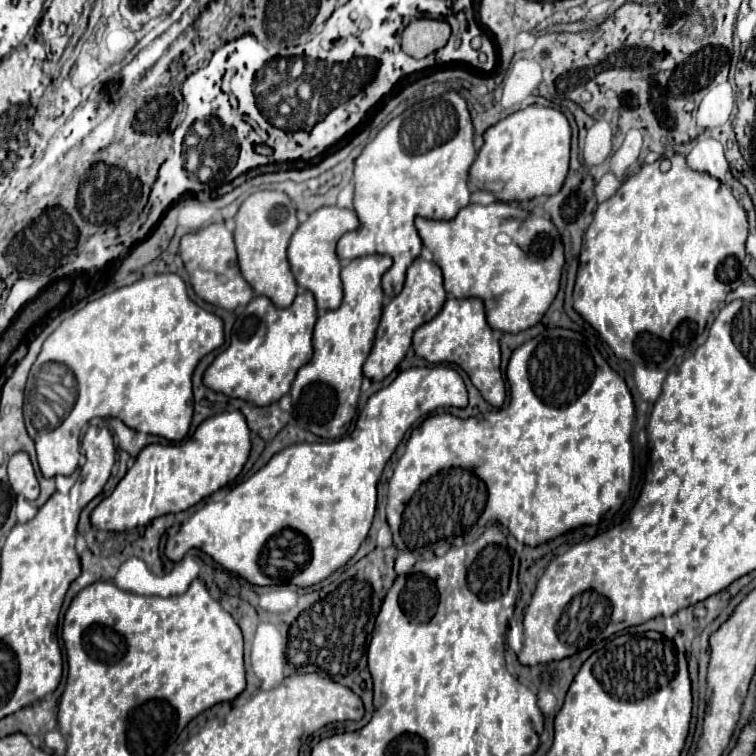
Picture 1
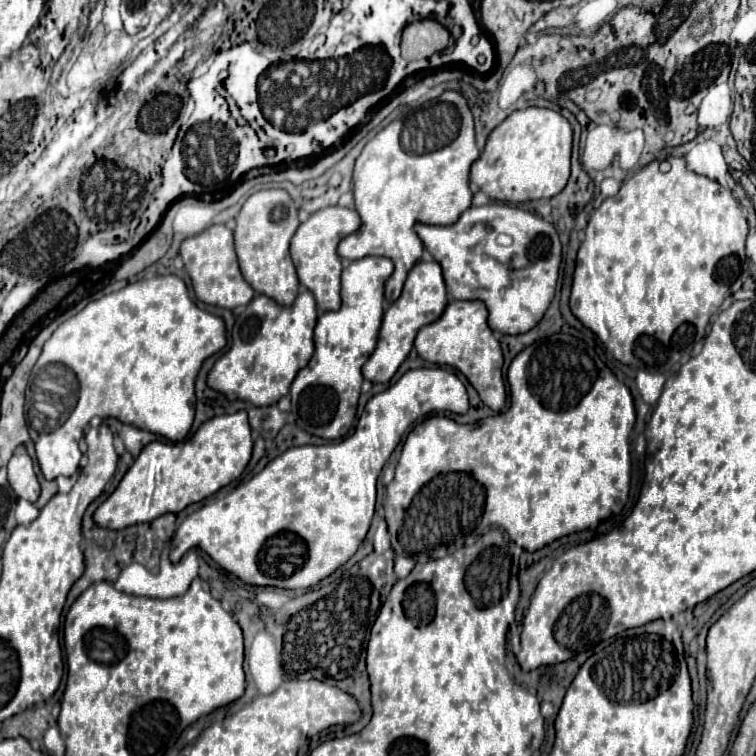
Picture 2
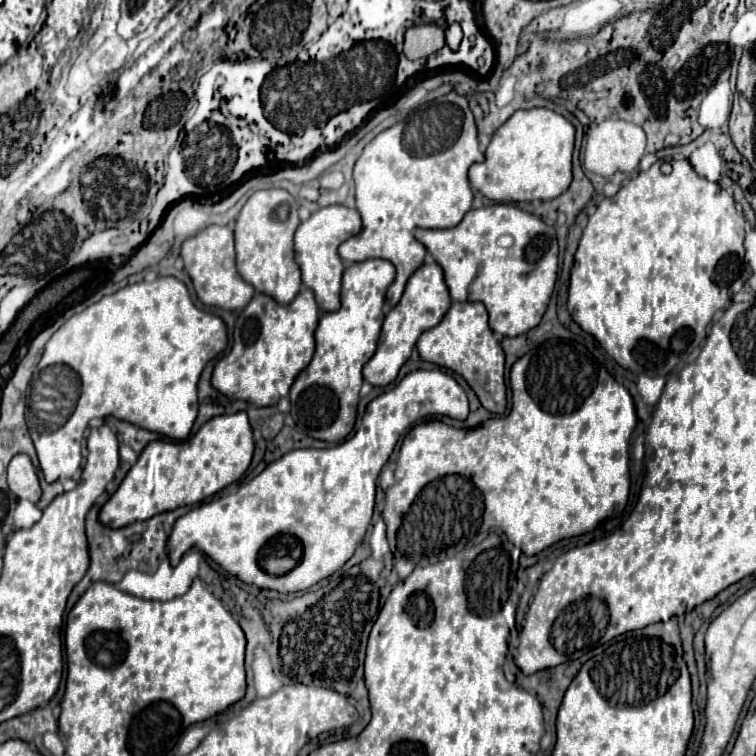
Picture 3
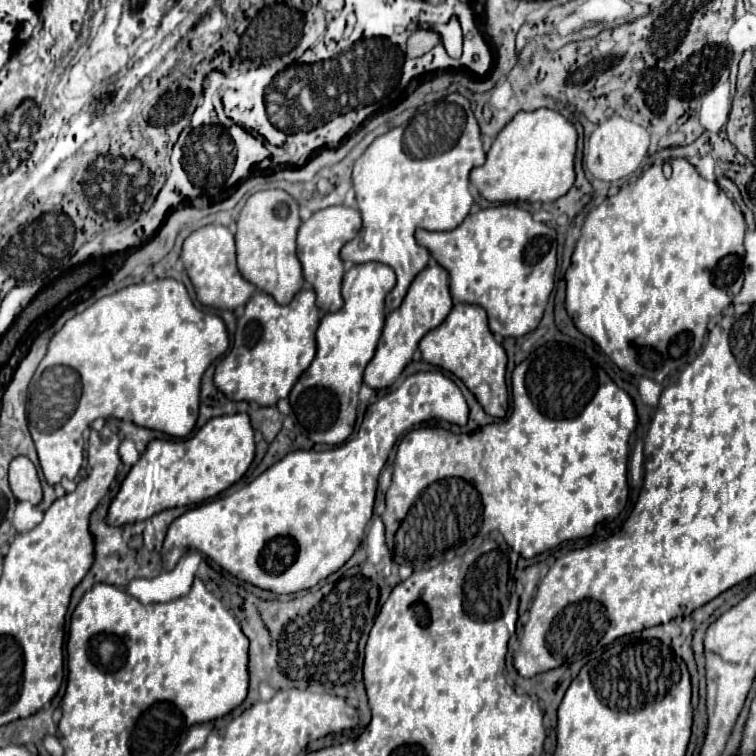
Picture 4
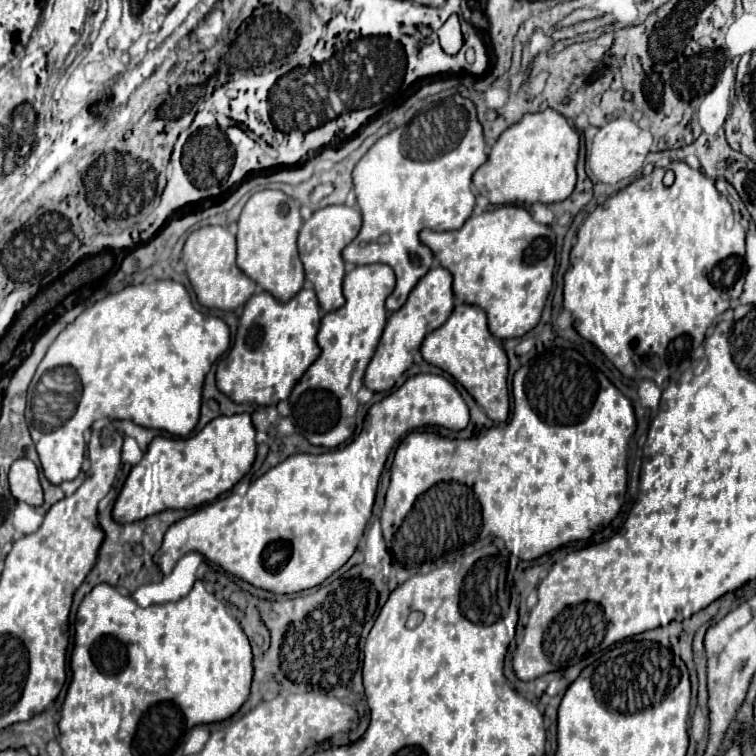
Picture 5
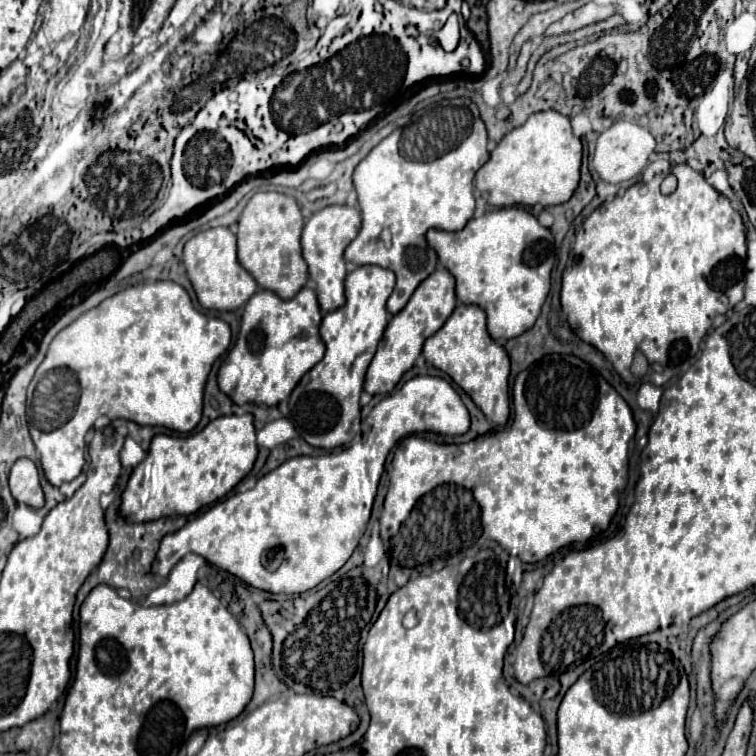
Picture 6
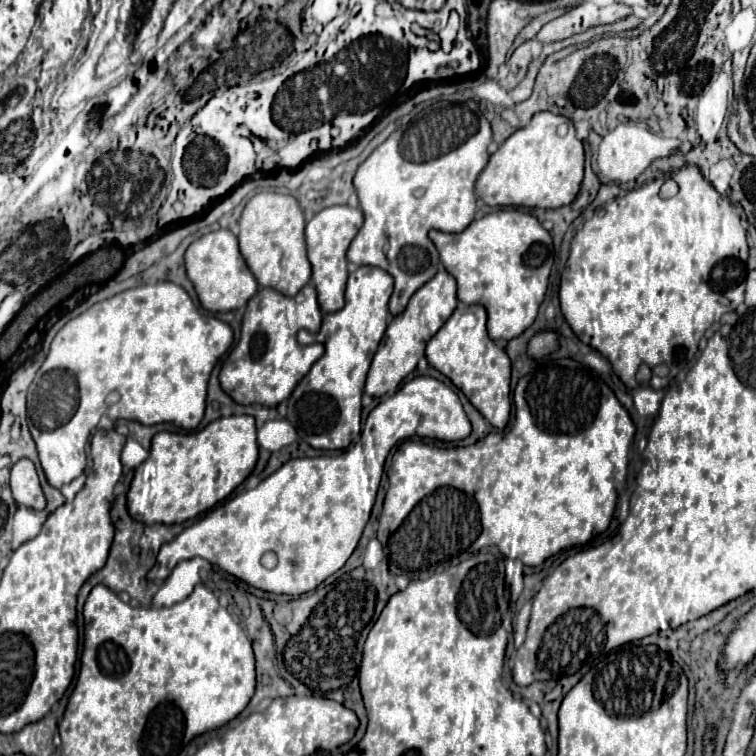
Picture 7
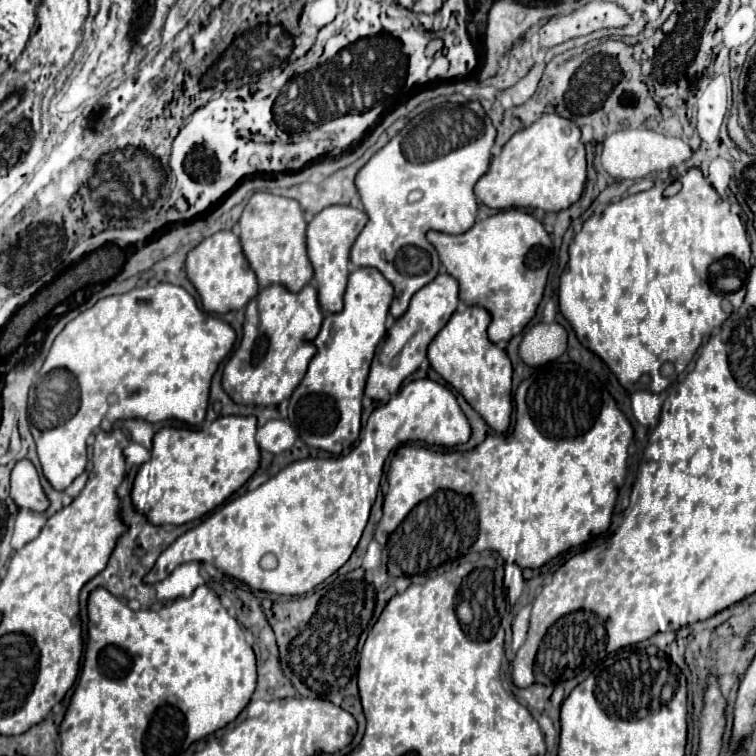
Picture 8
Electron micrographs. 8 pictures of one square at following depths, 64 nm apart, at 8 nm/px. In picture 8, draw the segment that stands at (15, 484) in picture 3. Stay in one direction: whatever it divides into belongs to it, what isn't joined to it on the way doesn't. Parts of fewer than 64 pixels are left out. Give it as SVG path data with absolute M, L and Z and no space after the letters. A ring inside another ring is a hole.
M20 460L12 468L12 500L20 508L30 508L34 512L44 512L48 508L48 498L40 486L38 472L30 460Z

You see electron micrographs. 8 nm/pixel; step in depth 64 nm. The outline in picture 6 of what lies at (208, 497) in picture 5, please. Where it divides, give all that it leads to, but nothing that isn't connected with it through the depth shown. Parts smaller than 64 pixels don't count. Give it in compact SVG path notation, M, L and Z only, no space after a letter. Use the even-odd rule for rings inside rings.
M252 414L242 416L220 416L212 420L204 430L188 436L166 436L158 434L152 438L148 456L142 464L138 464L122 492L120 502L120 516L126 522L148 522L162 516L188 516L198 512L204 506L214 504L222 496L226 496L254 466L258 454L256 444L256 430L252 422Z

